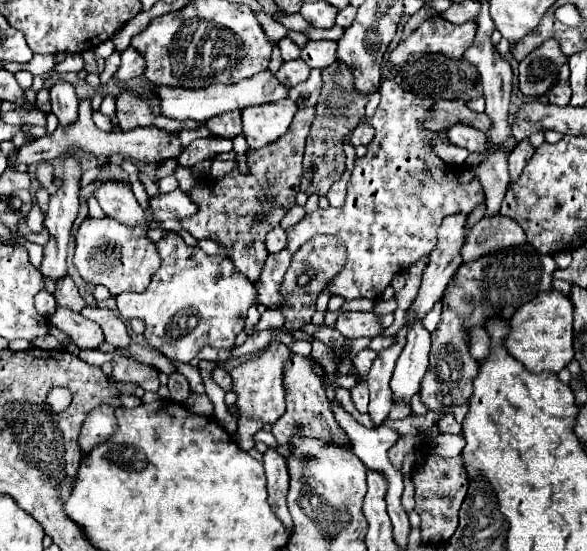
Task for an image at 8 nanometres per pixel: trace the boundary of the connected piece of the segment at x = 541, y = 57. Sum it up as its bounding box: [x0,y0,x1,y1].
[519,40,567,96]

